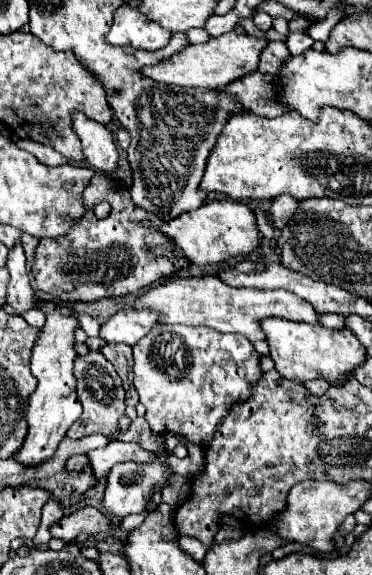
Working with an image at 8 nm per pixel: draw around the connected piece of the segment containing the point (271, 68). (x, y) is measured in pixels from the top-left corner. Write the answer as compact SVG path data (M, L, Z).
M270 41L264 49L264 53L260 55L260 65L258 71L260 73L280 73L280 65L282 61L288 57L288 49L284 43L280 41Z

